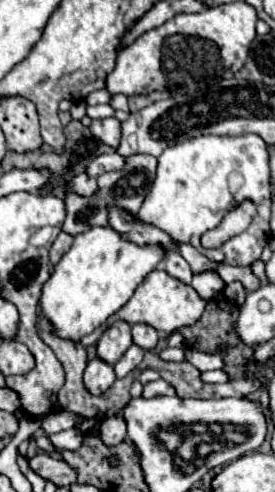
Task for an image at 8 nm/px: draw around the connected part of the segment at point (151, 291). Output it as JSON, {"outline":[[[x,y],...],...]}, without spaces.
{"outline":[[[154,270],[136,288],[134,296],[114,316],[110,316],[108,324],[116,322],[116,320],[124,320],[128,324],[144,322],[144,324],[154,326],[160,332],[170,334],[182,326],[194,326],[200,320],[200,316],[204,314],[206,304],[208,304],[208,300],[200,298],[200,294],[190,284],[180,282],[178,278],[170,276],[166,270]]]}

